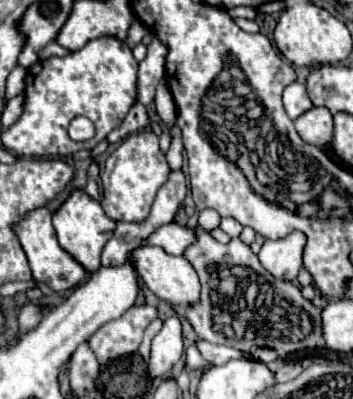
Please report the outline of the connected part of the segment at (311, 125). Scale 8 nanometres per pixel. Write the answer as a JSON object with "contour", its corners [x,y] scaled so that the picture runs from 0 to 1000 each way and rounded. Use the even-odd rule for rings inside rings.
{"contour":[[[884,268],[878,278],[856,283],[839,303],[844,338],[895,368],[924,368],[946,338],[941,283],[924,268]]]}

